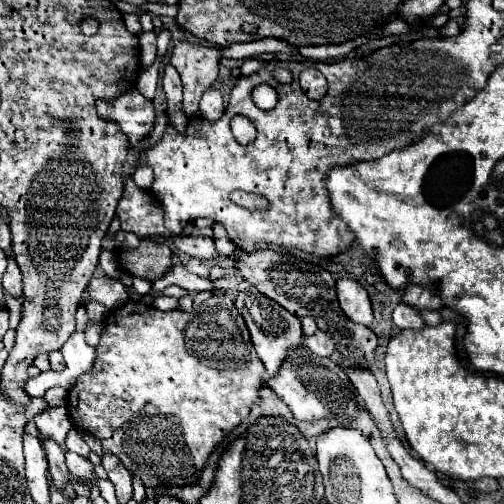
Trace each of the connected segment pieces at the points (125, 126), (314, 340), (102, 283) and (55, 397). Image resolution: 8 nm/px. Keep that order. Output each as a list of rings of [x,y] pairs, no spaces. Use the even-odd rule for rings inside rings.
[[[136,89],[128,91],[128,95],[124,93],[112,103],[98,101],[96,109],[102,117],[112,119],[130,137],[130,149],[136,149],[140,139],[146,137],[156,123],[152,101],[146,101]]]
[[[318,329],[314,335],[304,337],[304,345],[306,345],[312,353],[316,353],[316,355],[320,355],[320,357],[330,357],[332,351],[334,351],[334,341],[332,341],[332,337],[330,337],[328,333],[320,331],[320,329]]]
[[[94,277],[88,285],[88,291],[90,291],[90,299],[104,303],[110,311],[128,301],[126,287],[110,277]]]
[[[62,387],[48,389],[44,393],[44,401],[46,401],[48,407],[60,407],[60,405],[66,405],[66,395],[68,395],[68,391],[62,389]]]

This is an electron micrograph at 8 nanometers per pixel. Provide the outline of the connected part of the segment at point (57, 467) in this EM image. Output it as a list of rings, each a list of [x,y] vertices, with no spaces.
[[[44,439],[44,451],[46,451],[46,459],[48,459],[48,469],[50,469],[50,477],[52,477],[52,485],[64,489],[70,481],[70,471],[66,467],[66,457],[64,451],[60,449],[60,445],[56,445],[56,441],[52,439]]]

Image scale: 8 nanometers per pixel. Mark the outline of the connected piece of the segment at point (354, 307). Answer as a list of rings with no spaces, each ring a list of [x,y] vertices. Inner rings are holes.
[[[338,279],[336,281],[336,293],[338,293],[338,303],[346,317],[354,323],[360,325],[370,325],[372,323],[372,307],[366,289],[354,281],[354,279]]]

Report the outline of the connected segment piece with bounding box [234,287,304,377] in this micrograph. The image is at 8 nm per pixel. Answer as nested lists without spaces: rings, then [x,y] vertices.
[[[242,289],[236,297],[236,309],[240,311],[240,315],[244,317],[246,325],[248,325],[248,331],[250,331],[250,337],[252,337],[252,343],[254,343],[254,349],[258,353],[258,357],[262,359],[268,375],[276,375],[276,371],[280,369],[282,361],[286,359],[288,351],[298,347],[302,343],[302,325],[300,325],[300,319],[294,317],[292,313],[288,313],[284,307],[280,307],[276,301],[264,297],[262,293],[258,293],[256,289]]]

